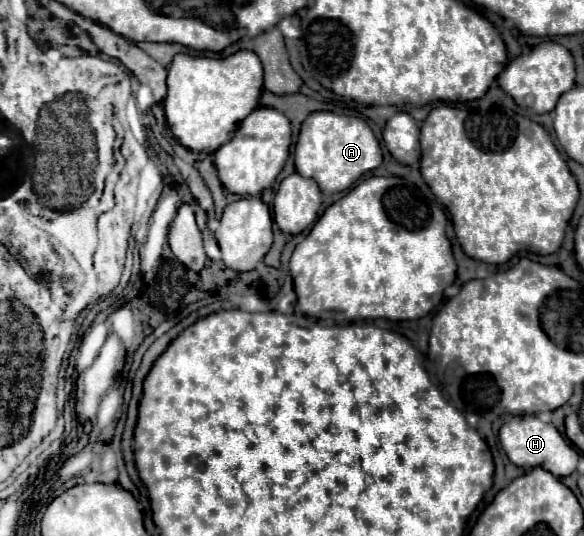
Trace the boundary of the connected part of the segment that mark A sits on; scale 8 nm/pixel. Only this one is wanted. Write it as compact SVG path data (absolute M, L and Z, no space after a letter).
M312 112L300 128L294 150L296 172L314 178L322 192L344 192L362 174L382 164L382 152L370 126L356 116L340 116L334 112Z

